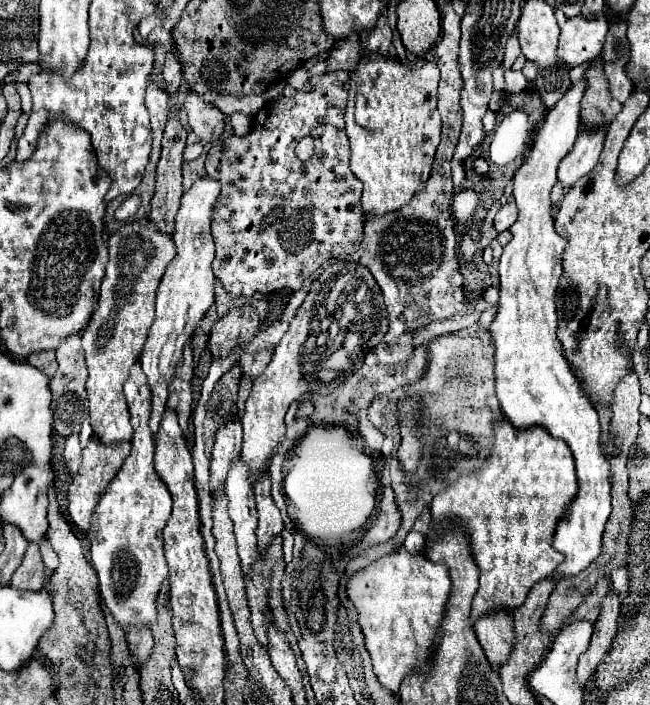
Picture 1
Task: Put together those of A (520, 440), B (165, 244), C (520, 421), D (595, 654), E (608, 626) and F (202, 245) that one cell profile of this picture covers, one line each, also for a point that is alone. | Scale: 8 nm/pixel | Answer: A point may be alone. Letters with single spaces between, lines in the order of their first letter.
A
B
C
D E
F

